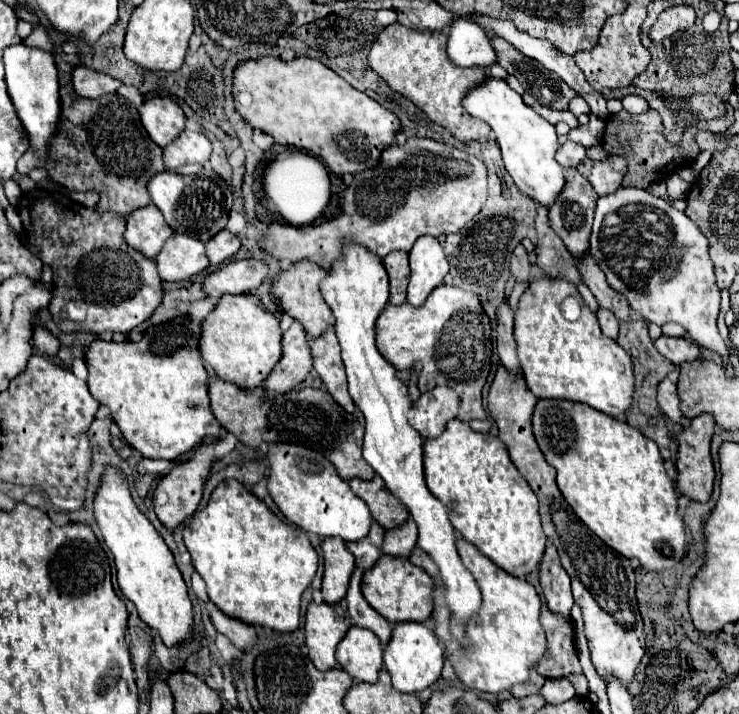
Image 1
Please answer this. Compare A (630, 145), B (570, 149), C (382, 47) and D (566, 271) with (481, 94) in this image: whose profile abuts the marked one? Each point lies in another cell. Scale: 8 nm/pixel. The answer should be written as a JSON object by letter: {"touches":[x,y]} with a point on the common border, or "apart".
{"A":"apart","B":{"touches":[556,159]},"C":{"touches":[468,112]},"D":{"touches":[542,205]}}

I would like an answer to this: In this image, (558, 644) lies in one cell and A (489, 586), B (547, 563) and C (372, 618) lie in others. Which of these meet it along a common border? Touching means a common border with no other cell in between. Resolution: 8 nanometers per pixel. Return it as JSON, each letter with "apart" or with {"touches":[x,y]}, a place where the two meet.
{"A":{"touches":[544,634]},"B":{"touches":[554,611]},"C":"apart"}

